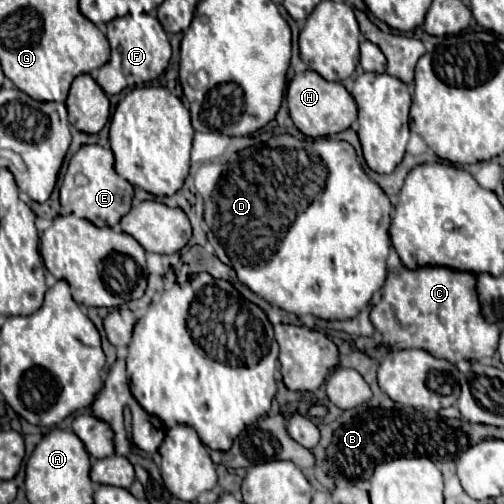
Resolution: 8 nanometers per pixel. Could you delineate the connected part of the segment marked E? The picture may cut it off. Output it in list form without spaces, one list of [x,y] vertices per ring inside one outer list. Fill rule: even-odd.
[[[88,144],[82,146],[70,160],[66,176],[64,176],[64,184],[60,188],[60,204],[64,208],[64,212],[74,214],[78,218],[86,218],[96,226],[110,226],[110,228],[118,228],[120,218],[130,210],[132,206],[132,196],[134,196],[134,188],[128,180],[124,180],[122,176],[116,174],[114,170],[114,154],[110,148],[98,146],[98,144]],[[76,174],[84,174],[88,178],[86,186],[78,186],[74,182]]]

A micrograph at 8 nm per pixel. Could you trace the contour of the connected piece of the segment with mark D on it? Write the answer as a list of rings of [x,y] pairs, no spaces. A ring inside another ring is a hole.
[[[280,134],[280,136],[272,136],[268,142],[260,142],[260,144],[248,144],[248,146],[240,146],[242,140],[236,140],[236,154],[228,160],[226,164],[226,172],[222,174],[218,186],[212,192],[212,204],[214,204],[214,212],[210,216],[206,216],[206,236],[210,240],[210,244],[214,246],[216,256],[226,262],[228,266],[234,268],[234,272],[238,274],[238,280],[244,282],[254,294],[258,294],[260,298],[268,300],[270,304],[288,310],[296,316],[304,316],[304,314],[312,314],[316,318],[324,318],[324,320],[348,320],[354,318],[362,308],[368,306],[372,294],[376,290],[380,290],[386,282],[386,260],[388,260],[388,252],[390,252],[390,236],[388,236],[388,228],[390,228],[390,214],[392,214],[392,204],[390,198],[386,196],[386,192],[374,182],[370,180],[370,176],[362,170],[356,150],[342,140],[330,140],[330,138],[294,138],[290,134]]]

